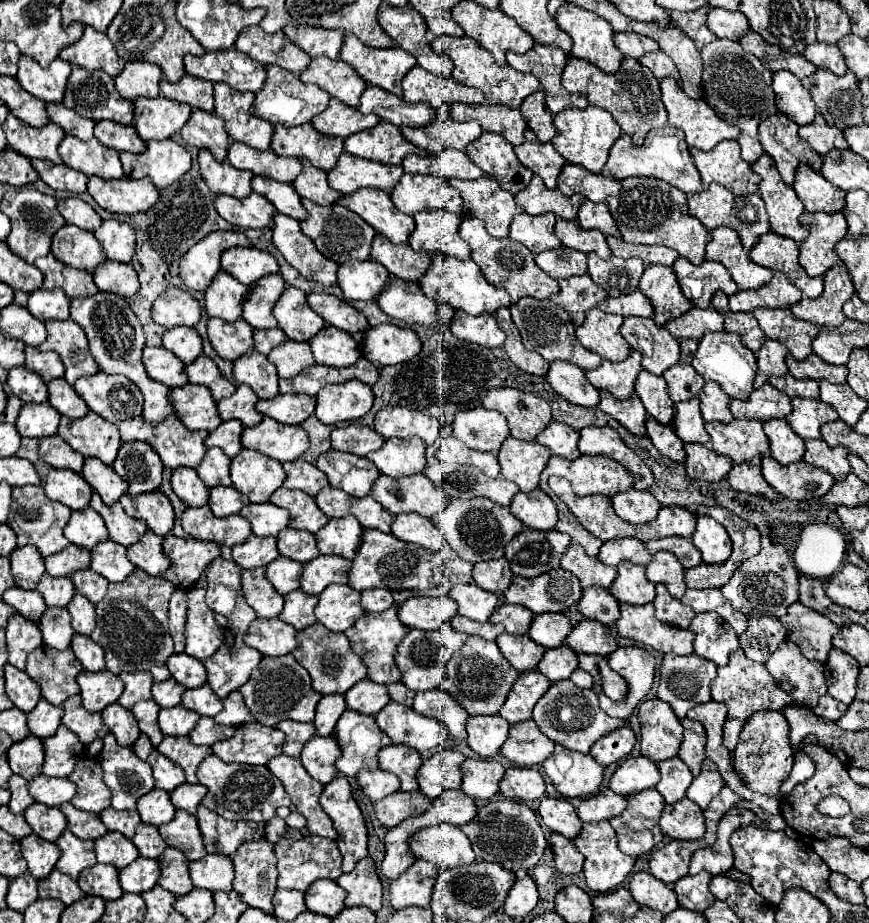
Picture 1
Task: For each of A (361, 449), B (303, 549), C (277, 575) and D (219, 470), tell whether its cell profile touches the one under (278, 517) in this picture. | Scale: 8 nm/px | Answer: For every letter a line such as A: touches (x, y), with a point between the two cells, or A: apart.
A: apart
B: touches (280, 531)
C: apart
D: apart

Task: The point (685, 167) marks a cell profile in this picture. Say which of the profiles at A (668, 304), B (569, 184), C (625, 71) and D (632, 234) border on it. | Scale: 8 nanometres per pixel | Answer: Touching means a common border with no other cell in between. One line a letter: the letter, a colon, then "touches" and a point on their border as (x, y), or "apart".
A: apart
B: touches (610, 176)
C: touches (644, 137)
D: touches (659, 179)

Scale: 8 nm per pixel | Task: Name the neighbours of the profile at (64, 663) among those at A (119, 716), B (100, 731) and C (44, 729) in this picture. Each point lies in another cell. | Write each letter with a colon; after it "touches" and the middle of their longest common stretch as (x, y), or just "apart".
A: apart
B: touches (69, 697)
C: touches (50, 703)

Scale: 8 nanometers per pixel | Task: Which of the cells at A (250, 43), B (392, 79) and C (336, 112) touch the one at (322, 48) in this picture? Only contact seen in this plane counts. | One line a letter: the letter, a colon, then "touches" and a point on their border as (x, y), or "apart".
A: touches (296, 45)
B: touches (341, 46)
C: apart

